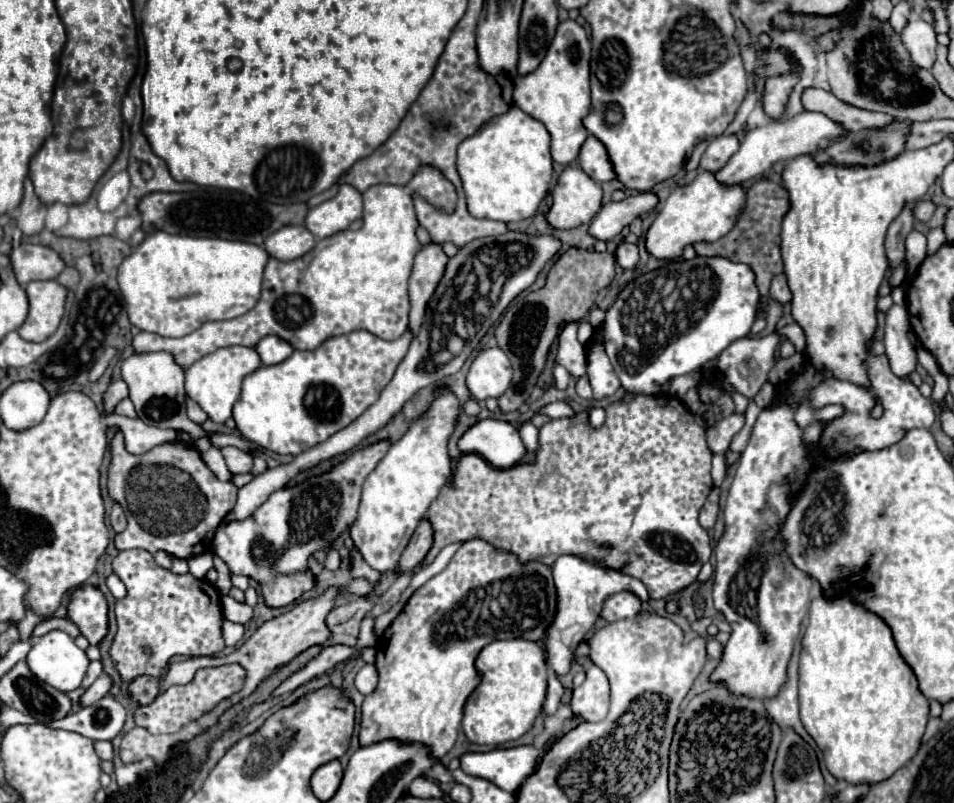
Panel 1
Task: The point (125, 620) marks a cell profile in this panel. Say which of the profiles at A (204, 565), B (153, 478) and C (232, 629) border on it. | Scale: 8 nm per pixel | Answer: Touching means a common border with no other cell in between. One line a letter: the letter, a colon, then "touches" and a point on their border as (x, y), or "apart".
A: touches (195, 576)
B: touches (137, 548)
C: touches (222, 635)

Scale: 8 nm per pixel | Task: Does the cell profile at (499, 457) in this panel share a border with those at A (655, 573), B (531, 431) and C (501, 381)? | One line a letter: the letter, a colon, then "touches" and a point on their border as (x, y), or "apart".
A: touches (490, 462)
B: touches (521, 438)
C: apart

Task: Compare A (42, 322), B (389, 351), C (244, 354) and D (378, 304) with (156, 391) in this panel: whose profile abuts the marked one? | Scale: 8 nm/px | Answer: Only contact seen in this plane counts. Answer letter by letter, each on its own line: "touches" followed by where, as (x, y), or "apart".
A: apart
B: touches (245, 438)
C: touches (183, 384)
D: touches (162, 350)

